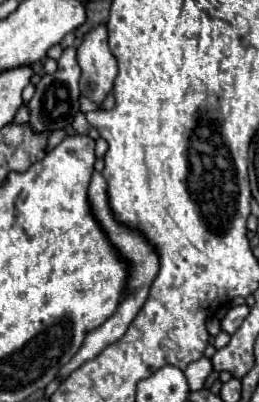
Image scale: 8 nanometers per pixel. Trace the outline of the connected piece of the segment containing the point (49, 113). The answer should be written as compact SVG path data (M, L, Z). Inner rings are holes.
M69 47L63 51L59 59L59 69L53 75L43 75L41 81L35 85L35 95L29 101L29 125L35 133L45 131L57 131L57 129L71 129L71 123L75 115L79 113L79 77L81 67L75 57L75 47Z

